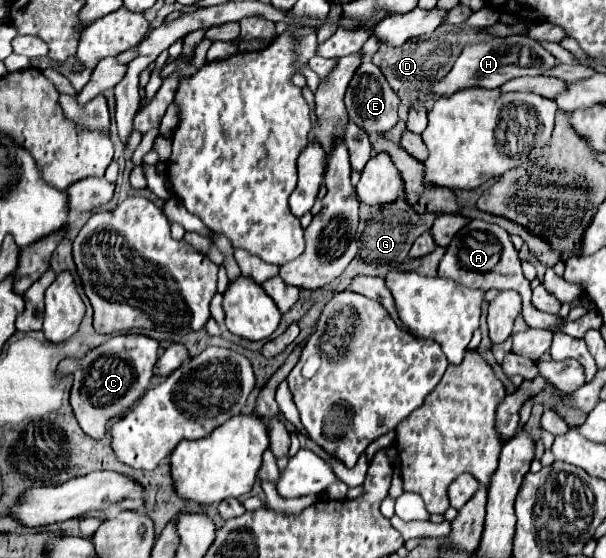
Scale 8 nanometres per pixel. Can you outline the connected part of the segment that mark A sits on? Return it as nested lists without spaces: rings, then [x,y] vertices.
[[[484,220],[468,222],[448,244],[448,248],[438,264],[438,276],[450,278],[462,286],[478,288],[484,292],[488,292],[488,290],[500,290],[500,292],[502,290],[516,290],[522,296],[520,316],[524,318],[524,322],[530,328],[554,328],[562,322],[558,316],[544,314],[532,306],[532,302],[530,302],[532,288],[530,288],[530,282],[522,274],[518,252],[514,250],[508,232],[496,224],[488,224]]]

